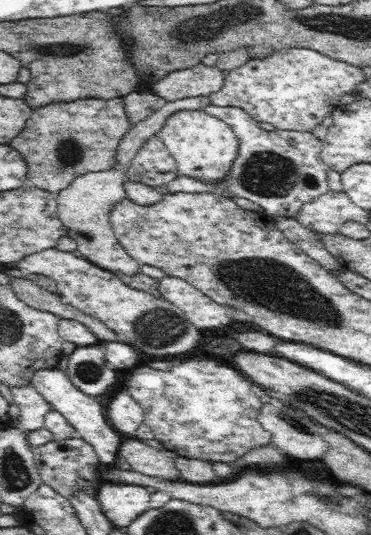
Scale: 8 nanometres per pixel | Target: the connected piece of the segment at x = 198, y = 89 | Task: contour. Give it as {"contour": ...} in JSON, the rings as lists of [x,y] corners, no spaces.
{"contour":[[[202,63],[194,67],[169,73],[149,87],[149,92],[167,101],[185,97],[208,96],[221,89],[225,76],[217,67],[206,67]]]}

